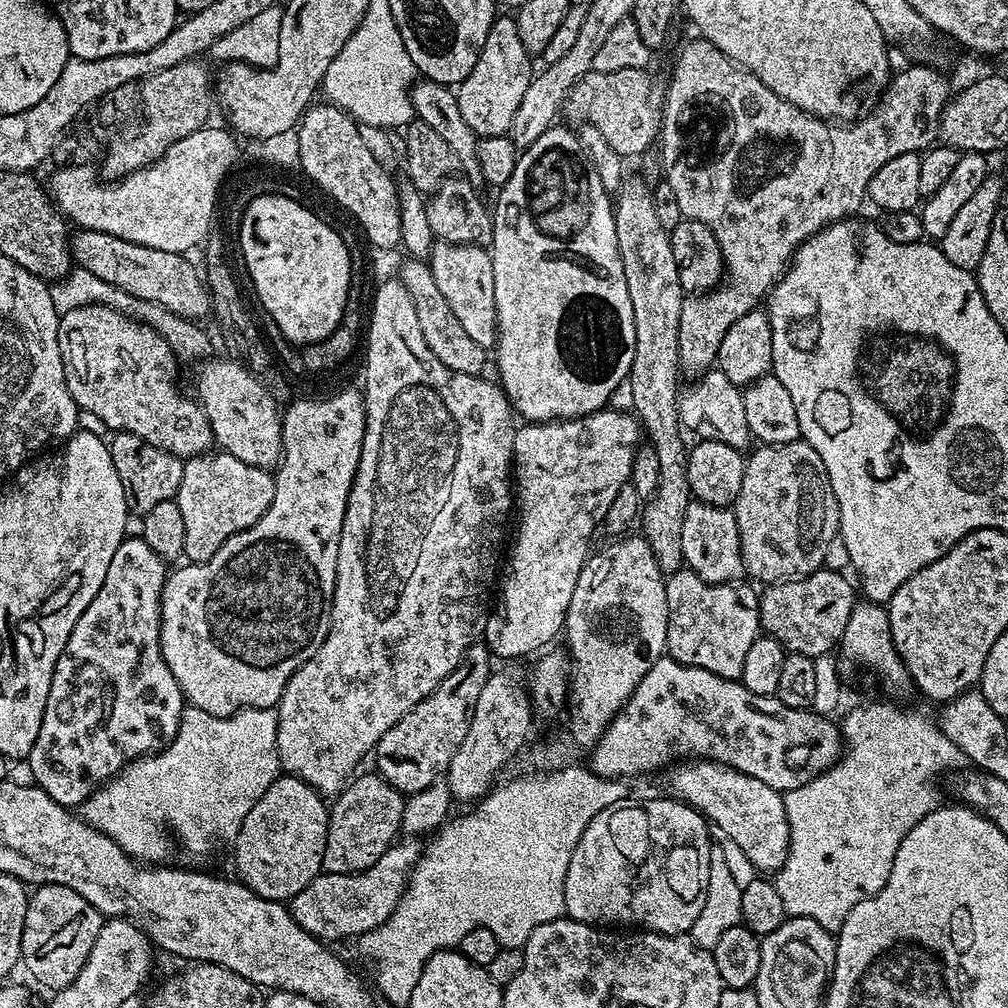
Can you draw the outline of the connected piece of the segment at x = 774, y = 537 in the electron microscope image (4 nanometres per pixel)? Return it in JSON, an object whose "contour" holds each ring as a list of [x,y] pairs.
{"contour":[[[803,438],[754,448],[745,459],[742,490],[734,505],[745,573],[763,582],[808,576],[823,565],[826,546],[840,530],[840,511],[826,466]]]}

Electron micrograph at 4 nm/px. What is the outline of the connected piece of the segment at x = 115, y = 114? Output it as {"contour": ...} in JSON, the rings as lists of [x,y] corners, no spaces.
{"contour":[[[193,58],[182,62],[178,66],[170,66],[170,70],[158,70],[158,74],[150,74],[141,80],[134,82],[126,82],[126,86],[118,86],[118,90],[114,90],[111,96],[103,101],[102,107],[104,112],[108,115],[108,120],[112,124],[116,124],[116,129],[108,136],[108,144],[106,140],[106,147],[102,152],[102,165],[104,164],[104,172],[102,168],[102,176],[105,181],[111,182],[113,180],[121,180],[123,176],[128,176],[132,172],[136,172],[139,168],[144,168],[148,164],[152,164],[155,160],[164,153],[170,146],[174,146],[174,142],[178,142],[182,138],[186,138],[186,134],[194,134],[199,128],[205,127],[209,123],[208,111],[214,108],[214,76],[213,73],[208,73],[208,68],[199,59]]]}

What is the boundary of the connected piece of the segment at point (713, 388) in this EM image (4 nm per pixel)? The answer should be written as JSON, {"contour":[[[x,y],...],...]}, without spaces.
{"contour":[[[709,370],[693,380],[696,380],[693,384],[685,383],[676,397],[681,425],[687,431],[689,428],[690,431],[697,432],[695,435],[699,439],[717,440],[726,442],[726,446],[747,449],[748,440],[753,439],[753,434],[750,426],[746,426],[746,406],[741,385],[730,382],[730,378],[718,370]]]}

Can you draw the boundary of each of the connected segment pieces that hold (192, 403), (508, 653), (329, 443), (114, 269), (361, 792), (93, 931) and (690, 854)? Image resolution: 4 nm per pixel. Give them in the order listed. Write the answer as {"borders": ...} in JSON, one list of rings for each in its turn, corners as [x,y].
{"borders":[[[[105,304],[78,306],[78,310],[61,315],[58,346],[68,389],[81,413],[89,412],[94,419],[112,428],[113,433],[138,434],[138,438],[146,438],[150,446],[158,446],[181,458],[203,456],[211,449],[208,447],[213,447],[212,427],[199,403],[191,395],[183,396],[176,389],[176,353],[149,324],[124,317],[116,308]]],[[[601,410],[573,420],[528,422],[523,426],[525,428],[515,429],[516,437],[512,443],[514,496],[518,501],[518,512],[520,508],[520,529],[516,532],[508,577],[502,580],[504,593],[498,596],[498,603],[491,609],[482,637],[489,653],[504,660],[539,653],[553,643],[551,640],[555,636],[557,639],[563,633],[570,598],[574,598],[574,586],[578,586],[578,574],[590,555],[588,543],[596,528],[598,532],[601,527],[618,490],[631,481],[634,450],[642,444],[642,425],[627,411]]],[[[344,388],[341,392],[336,392],[333,396],[328,396],[325,400],[297,400],[293,399],[291,403],[283,409],[282,412],[282,446],[284,454],[280,458],[279,467],[275,469],[276,485],[274,486],[274,498],[270,502],[270,506],[266,510],[266,514],[262,514],[262,518],[258,518],[258,522],[254,522],[254,526],[245,528],[244,531],[234,534],[230,538],[226,538],[226,542],[222,542],[222,546],[217,552],[210,557],[209,560],[203,562],[185,563],[185,568],[176,568],[167,573],[164,578],[164,589],[160,595],[160,645],[162,646],[162,658],[166,662],[166,666],[170,666],[170,670],[174,674],[174,678],[178,682],[178,686],[184,691],[184,699],[189,705],[198,710],[206,710],[206,714],[214,714],[215,716],[232,716],[235,712],[241,712],[243,708],[271,708],[275,709],[282,698],[282,690],[286,690],[286,682],[298,669],[304,665],[311,656],[318,650],[318,646],[322,646],[322,642],[326,642],[328,631],[330,630],[330,622],[332,621],[332,599],[334,598],[334,582],[336,581],[336,571],[338,570],[338,542],[342,534],[342,522],[344,515],[348,509],[348,499],[350,498],[350,490],[352,483],[356,477],[358,470],[358,458],[362,454],[362,438],[366,430],[366,410],[364,409],[364,398],[359,391],[356,392],[352,388]]],[[[76,230],[70,236],[70,251],[75,267],[90,270],[102,282],[126,290],[135,298],[158,302],[166,310],[182,318],[204,322],[213,315],[212,295],[205,283],[201,269],[188,261],[187,255],[170,250],[154,250],[134,242],[126,242],[112,234],[98,230]]],[[[369,770],[365,776],[359,776],[331,801],[324,872],[350,874],[366,870],[374,866],[374,862],[378,862],[378,858],[382,858],[382,854],[386,854],[386,850],[397,843],[401,835],[405,793],[390,786],[390,782],[383,780],[375,771]]],[[[57,884],[39,885],[28,898],[20,951],[23,967],[28,967],[29,974],[51,990],[70,986],[70,982],[78,978],[78,970],[82,970],[104,922],[105,917],[94,910],[82,894]]],[[[675,798],[668,800],[648,800],[645,804],[632,804],[625,802],[615,808],[602,810],[586,826],[574,854],[570,858],[570,866],[566,870],[564,883],[564,911],[573,920],[581,920],[583,924],[593,926],[635,926],[640,930],[661,932],[663,936],[678,936],[691,933],[694,918],[702,914],[702,902],[706,902],[706,882],[710,882],[710,850],[714,847],[713,841],[708,841],[709,821],[697,809]]]]}

